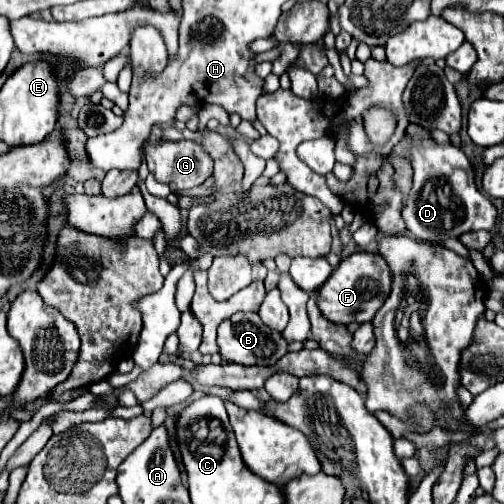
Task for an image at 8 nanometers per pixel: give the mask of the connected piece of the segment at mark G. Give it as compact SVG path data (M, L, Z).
M165 138L147 140L147 146L143 148L143 152L145 152L145 162L149 166L149 172L159 182L167 182L171 186L171 192L201 186L213 174L211 156L199 144L195 144L191 140L179 140L179 142L171 142Z

